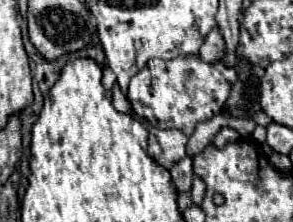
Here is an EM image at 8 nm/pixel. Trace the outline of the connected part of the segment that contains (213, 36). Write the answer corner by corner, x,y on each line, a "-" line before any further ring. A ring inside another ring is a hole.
213,29
207,35
205,43
199,49
199,57
201,57
201,61
211,63
211,65
221,61
221,57
223,57
223,37
219,37
219,29

